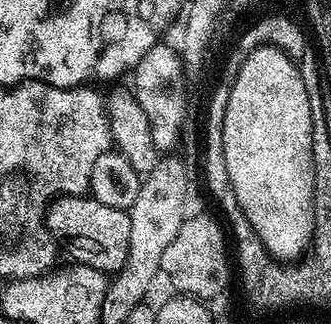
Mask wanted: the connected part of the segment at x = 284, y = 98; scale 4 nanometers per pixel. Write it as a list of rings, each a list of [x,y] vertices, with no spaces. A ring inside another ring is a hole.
[[[265,43],[253,52],[247,54],[246,61],[239,69],[231,86],[230,97],[227,98],[227,106],[223,114],[223,158],[227,158],[227,174],[231,174],[231,186],[235,190],[235,196],[239,198],[239,204],[243,214],[251,222],[253,232],[259,234],[264,241],[265,248],[273,257],[278,259],[293,260],[303,248],[310,247],[313,238],[313,191],[315,190],[315,166],[312,162],[312,118],[311,103],[308,102],[306,77],[297,69],[298,61],[293,59],[283,49],[272,43]]]

